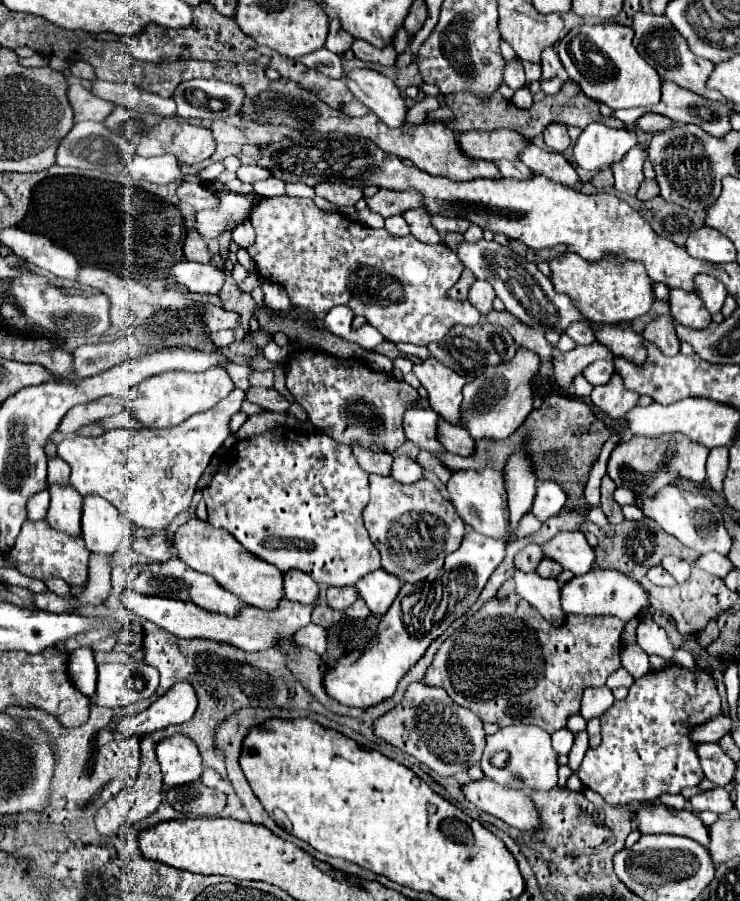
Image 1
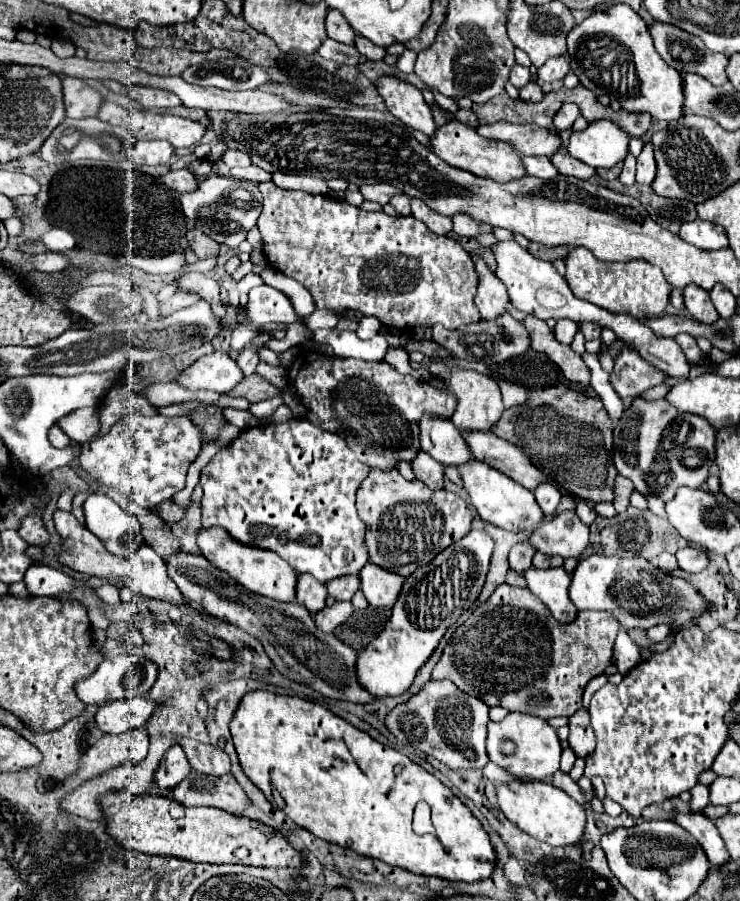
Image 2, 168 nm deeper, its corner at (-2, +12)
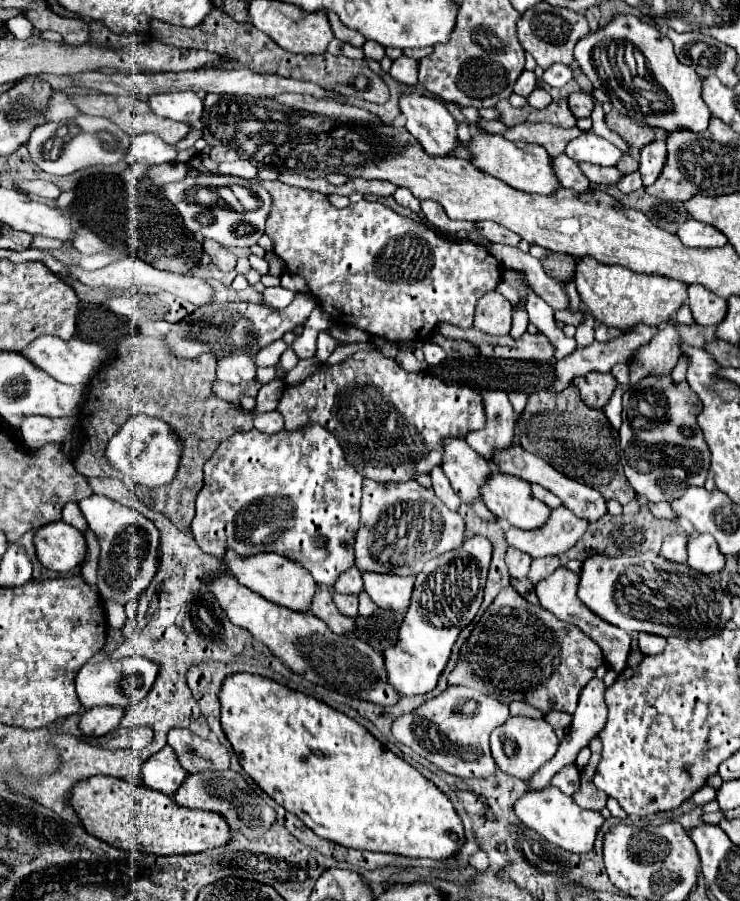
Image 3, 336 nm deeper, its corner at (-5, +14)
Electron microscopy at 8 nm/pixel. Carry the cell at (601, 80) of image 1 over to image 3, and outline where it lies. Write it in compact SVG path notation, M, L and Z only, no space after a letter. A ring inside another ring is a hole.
M612 17L608 25L594 33L590 31L586 37L582 37L582 41L578 41L574 57L594 89L604 91L610 97L614 109L622 115L628 115L632 121L660 127L668 133L676 129L700 133L708 127L710 111L700 97L702 79L694 69L682 65L676 59L672 43L666 35L638 17Z

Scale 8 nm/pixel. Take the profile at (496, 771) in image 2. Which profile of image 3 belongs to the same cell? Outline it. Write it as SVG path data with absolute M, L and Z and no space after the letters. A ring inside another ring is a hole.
M592 679L592 681L582 689L580 701L578 701L578 709L576 709L576 713L574 713L574 721L572 721L572 727L570 727L570 731L568 731L568 737L564 737L564 741L562 741L562 745L558 747L554 759L548 761L542 769L538 769L538 773L534 773L534 777L530 777L530 781L528 781L530 789L544 789L544 787L548 787L548 785L550 785L550 779L552 779L562 767L574 763L578 751L580 751L582 747L586 747L588 741L602 731L602 727L604 727L604 723L606 723L606 713L608 713L608 711L606 711L606 703L604 703L604 691L606 691L606 685L604 685L602 679Z

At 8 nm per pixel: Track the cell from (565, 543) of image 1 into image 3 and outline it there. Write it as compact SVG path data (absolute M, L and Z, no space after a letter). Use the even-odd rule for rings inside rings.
M556 507L550 513L550 519L534 531L510 527L506 531L506 541L510 547L516 547L532 557L562 555L564 551L572 549L578 543L586 529L588 529L586 519L578 519L566 507Z

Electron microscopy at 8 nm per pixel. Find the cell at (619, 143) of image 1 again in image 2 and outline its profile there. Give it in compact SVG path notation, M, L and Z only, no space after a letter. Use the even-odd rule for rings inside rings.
M593 121L585 131L571 133L567 151L591 165L591 167L613 167L627 157L629 135L611 121Z

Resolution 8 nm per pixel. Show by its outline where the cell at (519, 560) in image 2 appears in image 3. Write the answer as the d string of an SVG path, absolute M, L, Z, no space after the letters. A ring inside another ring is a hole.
M508 549L506 553L506 565L510 569L510 575L514 579L524 579L530 571L530 563L532 563L532 557L518 551L518 549Z

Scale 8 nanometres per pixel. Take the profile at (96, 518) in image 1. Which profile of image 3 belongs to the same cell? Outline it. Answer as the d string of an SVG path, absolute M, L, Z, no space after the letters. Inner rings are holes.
M90 495L78 505L88 521L88 527L98 535L100 541L98 589L102 599L116 599L122 605L136 599L148 587L158 569L158 529L142 513L104 495ZM132 525L134 529L126 531Z

